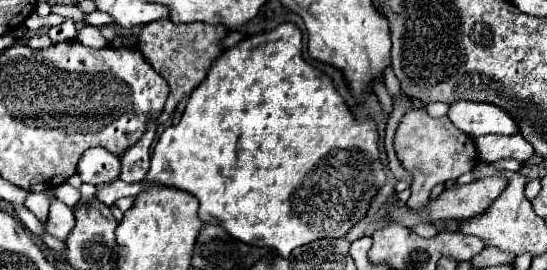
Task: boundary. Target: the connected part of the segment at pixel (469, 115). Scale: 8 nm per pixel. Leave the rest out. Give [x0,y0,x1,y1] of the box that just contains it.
[448,100,518,138]

